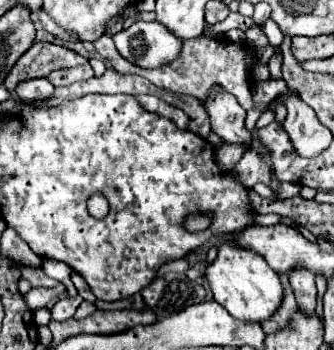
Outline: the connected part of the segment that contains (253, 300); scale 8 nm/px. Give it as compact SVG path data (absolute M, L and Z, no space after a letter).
M226 242L226 244L222 244L218 248L218 256L206 268L204 276L206 276L208 284L210 284L214 300L220 306L224 306L238 320L262 322L270 314L274 314L274 310L282 302L284 288L280 284L278 274L266 264L264 256L250 250L250 248L236 246L234 242Z

